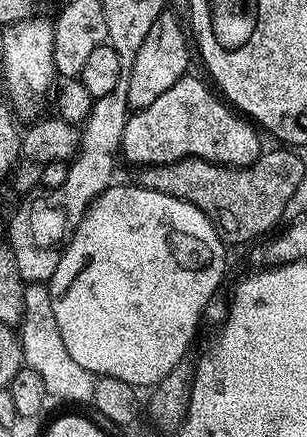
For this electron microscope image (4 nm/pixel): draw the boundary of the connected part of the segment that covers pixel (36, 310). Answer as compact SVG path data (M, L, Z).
M42 282L29 283L24 289L23 318L18 326L21 357L25 367L38 371L46 384L46 390L51 399L66 402L89 403L93 398L90 388L82 390L82 384L89 385L91 373L82 370L67 353L62 334L59 333L58 322L54 319L54 308L51 305L48 287Z

